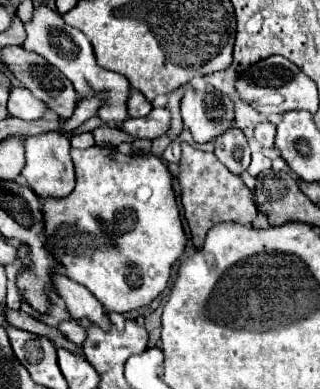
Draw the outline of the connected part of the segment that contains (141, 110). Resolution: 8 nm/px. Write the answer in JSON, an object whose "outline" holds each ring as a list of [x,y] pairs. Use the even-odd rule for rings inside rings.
{"outline":[[[137,89],[129,91],[129,99],[127,99],[127,113],[129,113],[129,117],[145,117],[151,109],[153,109],[151,103]]]}

